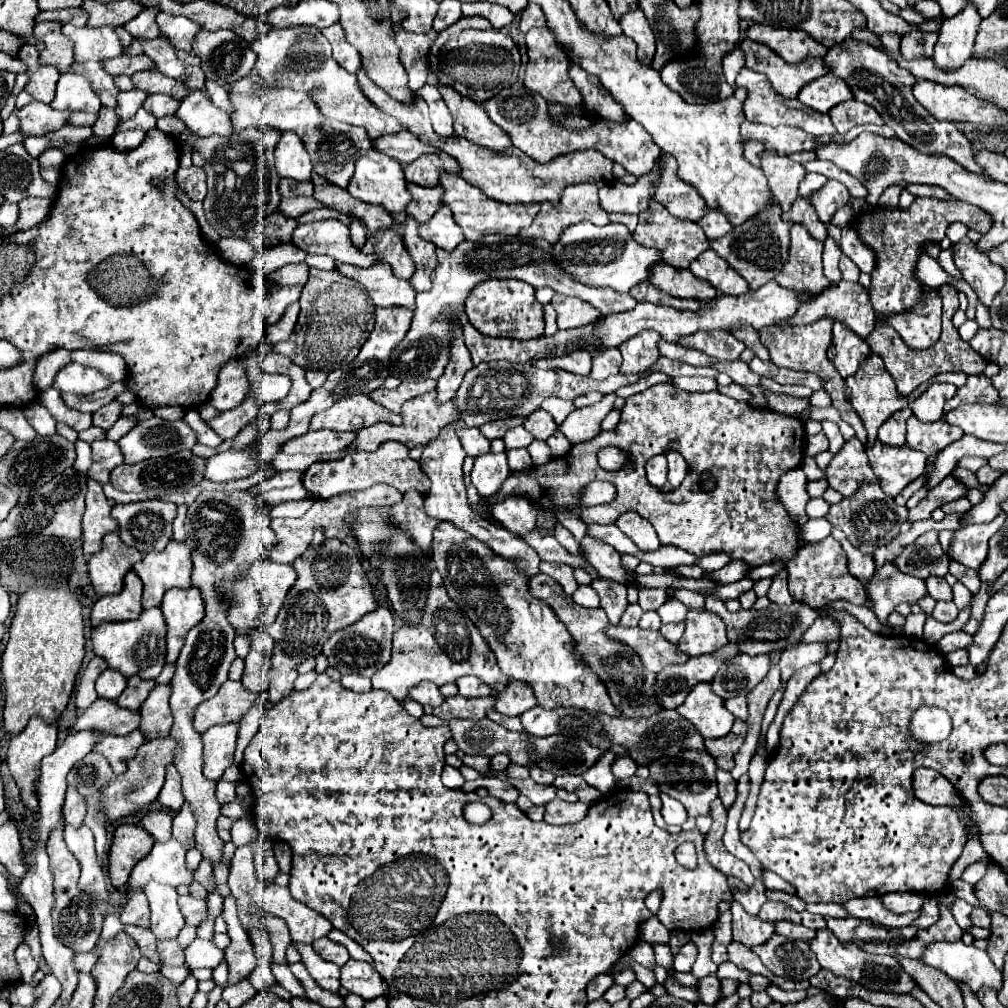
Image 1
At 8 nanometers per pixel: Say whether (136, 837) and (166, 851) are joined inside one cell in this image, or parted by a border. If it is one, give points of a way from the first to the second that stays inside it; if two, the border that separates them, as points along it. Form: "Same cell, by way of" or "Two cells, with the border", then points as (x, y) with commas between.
Two cells, with the border (127, 885), (133, 868), (143, 858), (145, 858), (145, 856), (147, 856), (149, 852), (151, 852), (154, 841)

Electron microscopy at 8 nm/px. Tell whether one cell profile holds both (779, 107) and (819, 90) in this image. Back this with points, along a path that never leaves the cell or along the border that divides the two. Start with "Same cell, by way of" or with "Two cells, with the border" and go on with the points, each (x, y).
Two cells, with the border (797, 99), (799, 99), (799, 102), (802, 102), (805, 106), (808, 106), (809, 108), (816, 110), (817, 112), (823, 114), (828, 113)

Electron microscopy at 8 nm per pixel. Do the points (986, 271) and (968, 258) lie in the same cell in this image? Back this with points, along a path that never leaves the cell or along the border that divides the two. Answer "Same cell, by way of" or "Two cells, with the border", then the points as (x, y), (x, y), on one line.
Same cell, by way of (974, 265)

